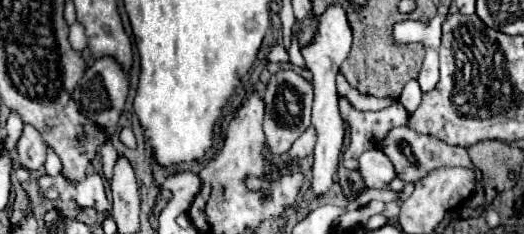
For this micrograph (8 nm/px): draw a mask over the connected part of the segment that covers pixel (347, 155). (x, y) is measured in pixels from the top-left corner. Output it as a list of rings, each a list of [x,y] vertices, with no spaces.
[[[339,99],[339,109],[341,117],[349,123],[351,127],[351,145],[343,153],[343,165],[347,169],[357,169],[357,159],[363,151],[369,147],[379,147],[379,141],[399,125],[407,123],[407,111],[405,107],[397,101],[387,109],[381,111],[357,111],[345,103],[345,99]]]

